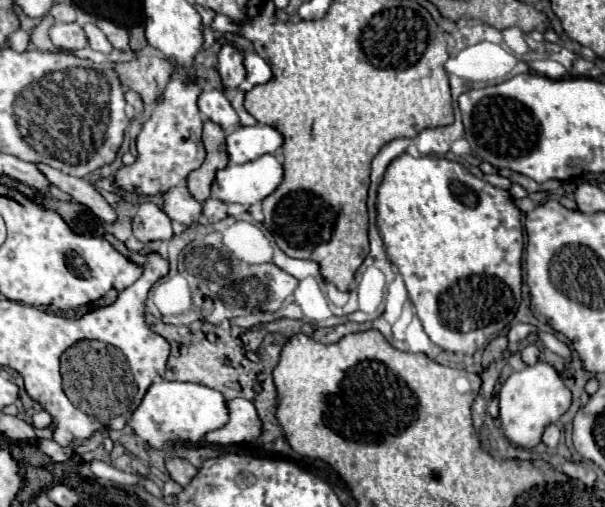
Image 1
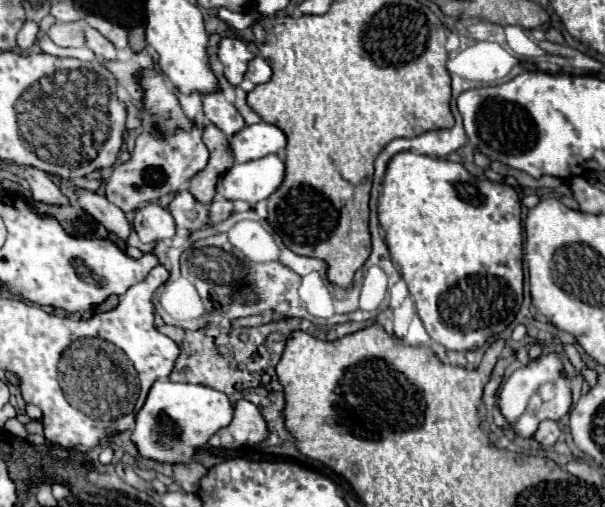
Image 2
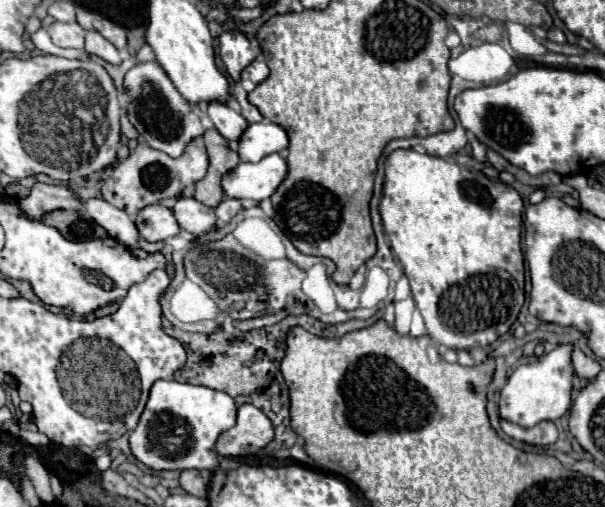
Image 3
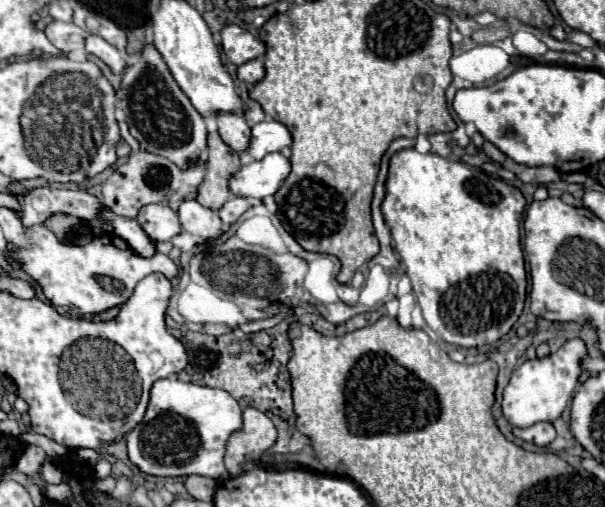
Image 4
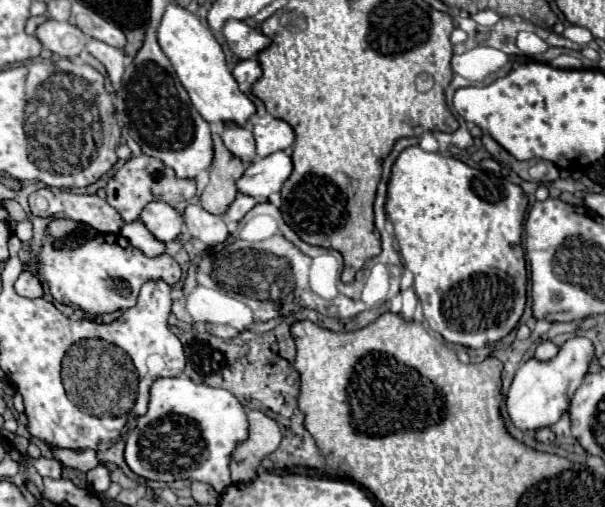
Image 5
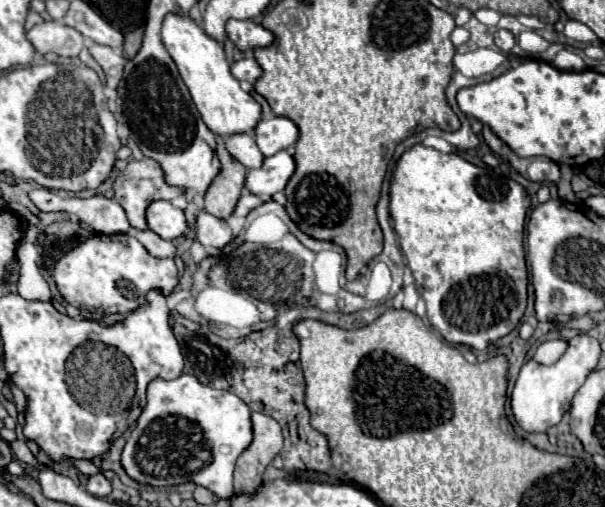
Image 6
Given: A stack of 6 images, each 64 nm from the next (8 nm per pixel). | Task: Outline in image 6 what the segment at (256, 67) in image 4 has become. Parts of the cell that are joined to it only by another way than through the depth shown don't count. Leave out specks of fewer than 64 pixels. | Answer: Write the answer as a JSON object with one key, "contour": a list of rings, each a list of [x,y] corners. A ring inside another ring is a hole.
{"contour":[[[242,58],[232,64],[232,74],[240,82],[250,82],[254,84],[262,76],[262,68],[254,58]]]}

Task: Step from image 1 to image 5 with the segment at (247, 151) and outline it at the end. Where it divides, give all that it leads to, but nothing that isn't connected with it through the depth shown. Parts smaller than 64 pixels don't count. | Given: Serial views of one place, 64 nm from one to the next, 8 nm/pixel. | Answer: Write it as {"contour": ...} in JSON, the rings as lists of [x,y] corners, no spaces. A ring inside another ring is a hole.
{"contour":[[[274,118],[268,124],[256,124],[254,126],[254,138],[256,138],[258,158],[264,158],[264,156],[270,156],[278,150],[292,146],[294,130],[288,122]]]}

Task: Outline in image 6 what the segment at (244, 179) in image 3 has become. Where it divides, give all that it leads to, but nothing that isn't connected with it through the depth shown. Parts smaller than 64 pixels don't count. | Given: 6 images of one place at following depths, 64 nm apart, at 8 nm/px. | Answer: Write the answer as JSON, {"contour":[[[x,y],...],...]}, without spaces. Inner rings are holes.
{"contour":[[[280,150],[278,154],[264,158],[262,168],[248,170],[246,188],[256,196],[272,196],[286,188],[294,168],[294,158],[286,150]]]}

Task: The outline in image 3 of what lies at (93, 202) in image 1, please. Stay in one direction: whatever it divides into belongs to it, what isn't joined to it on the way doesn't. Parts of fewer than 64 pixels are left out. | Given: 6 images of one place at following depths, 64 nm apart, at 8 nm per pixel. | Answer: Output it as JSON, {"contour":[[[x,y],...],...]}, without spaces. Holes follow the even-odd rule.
{"contour":[[[86,200],[86,216],[106,228],[108,234],[118,238],[124,246],[138,248],[140,234],[136,232],[136,224],[126,212],[114,208],[104,200]]]}

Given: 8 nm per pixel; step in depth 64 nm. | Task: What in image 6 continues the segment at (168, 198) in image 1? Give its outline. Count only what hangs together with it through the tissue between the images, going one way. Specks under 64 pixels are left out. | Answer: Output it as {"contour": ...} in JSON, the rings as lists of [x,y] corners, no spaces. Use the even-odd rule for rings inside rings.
{"contour":[[[208,212],[198,214],[198,242],[212,254],[218,254],[226,244],[234,240],[228,224]]]}

